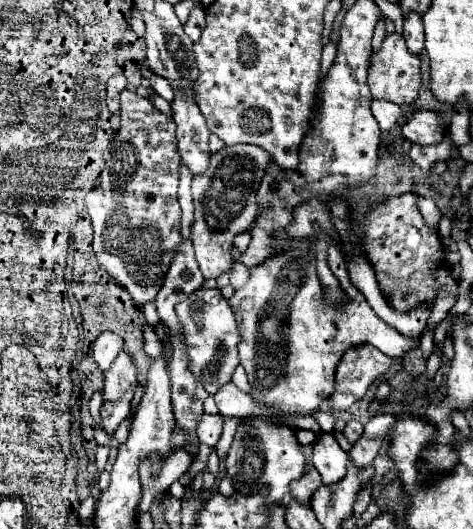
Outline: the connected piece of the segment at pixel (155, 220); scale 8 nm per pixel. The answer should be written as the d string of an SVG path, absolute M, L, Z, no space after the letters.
M134 91L120 93L120 129L106 161L104 171L98 177L98 187L86 195L86 207L94 225L94 253L98 265L108 271L116 283L120 283L138 305L156 299L162 285L162 277L174 257L180 237L180 205L178 205L178 143L174 135L174 121L156 111L148 99L138 97Z

